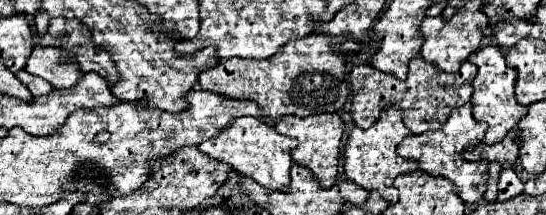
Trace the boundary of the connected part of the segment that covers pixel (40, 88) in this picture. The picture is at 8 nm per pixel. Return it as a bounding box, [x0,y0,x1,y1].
[18,69,54,97]

